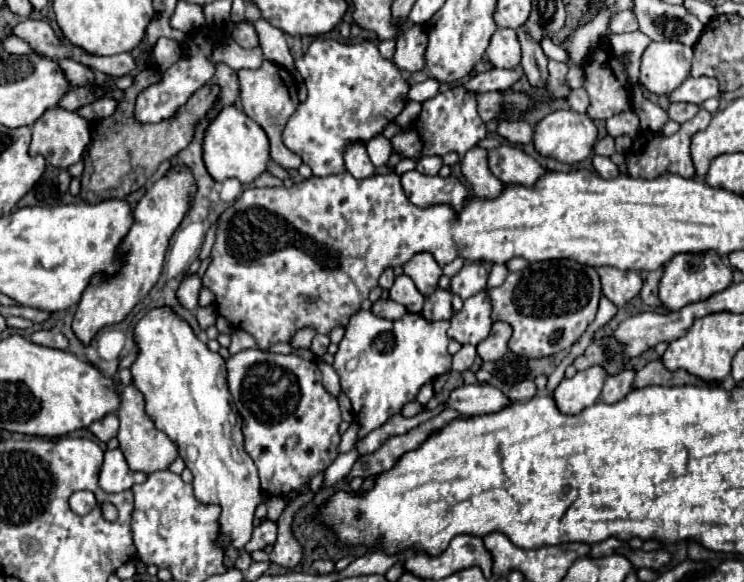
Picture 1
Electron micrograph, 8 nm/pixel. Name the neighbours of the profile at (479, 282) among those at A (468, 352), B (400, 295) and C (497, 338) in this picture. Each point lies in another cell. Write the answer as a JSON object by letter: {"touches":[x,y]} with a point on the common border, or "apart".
{"A":"apart","B":"apart","C":"apart"}

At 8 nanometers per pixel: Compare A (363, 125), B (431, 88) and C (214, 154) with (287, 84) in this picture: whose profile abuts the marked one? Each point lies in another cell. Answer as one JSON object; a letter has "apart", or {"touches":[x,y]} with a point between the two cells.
{"A":{"touches":[282,136]},"B":"apart","C":{"touches":[260,126]}}

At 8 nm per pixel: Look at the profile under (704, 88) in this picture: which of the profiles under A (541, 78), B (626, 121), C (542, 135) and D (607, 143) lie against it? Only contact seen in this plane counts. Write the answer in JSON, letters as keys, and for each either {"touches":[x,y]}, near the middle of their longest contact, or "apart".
{"A":"apart","B":"apart","C":"apart","D":"apart"}

